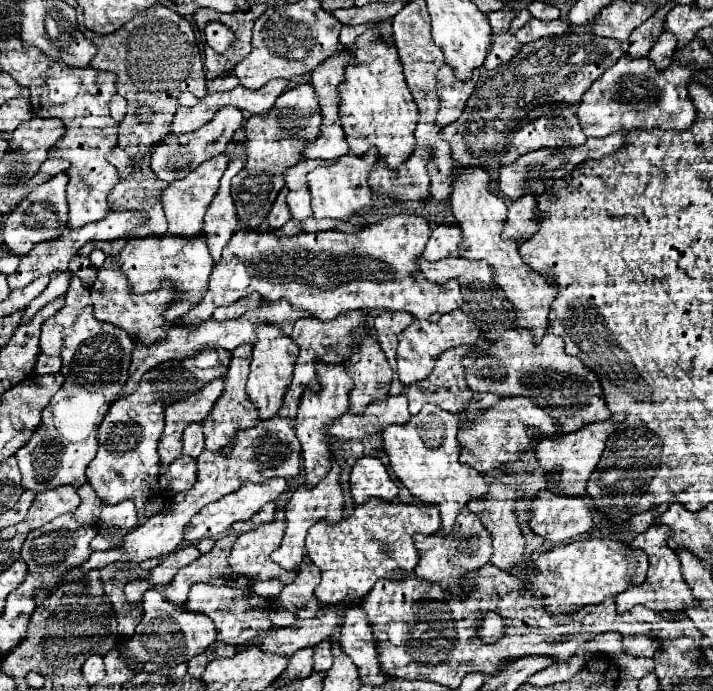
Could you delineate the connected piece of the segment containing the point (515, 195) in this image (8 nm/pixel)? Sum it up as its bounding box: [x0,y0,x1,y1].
[497,131,625,201]

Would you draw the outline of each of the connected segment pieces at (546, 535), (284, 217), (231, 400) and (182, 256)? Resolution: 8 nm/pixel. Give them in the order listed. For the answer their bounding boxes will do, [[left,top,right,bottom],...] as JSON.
[[527,489,593,543],[265,189,291,229],[203,345,257,451],[117,231,213,321]]

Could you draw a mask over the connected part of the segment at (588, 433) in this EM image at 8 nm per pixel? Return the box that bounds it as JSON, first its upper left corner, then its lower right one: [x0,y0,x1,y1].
[537,419,615,495]

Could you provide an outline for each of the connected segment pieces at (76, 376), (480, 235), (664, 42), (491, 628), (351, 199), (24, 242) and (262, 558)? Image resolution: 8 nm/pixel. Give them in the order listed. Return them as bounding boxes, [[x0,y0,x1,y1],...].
[[17,279,135,493],[451,167,557,343],[649,33,677,71],[479,613,503,641],[309,149,377,223],[3,173,69,253],[229,506,297,583]]

